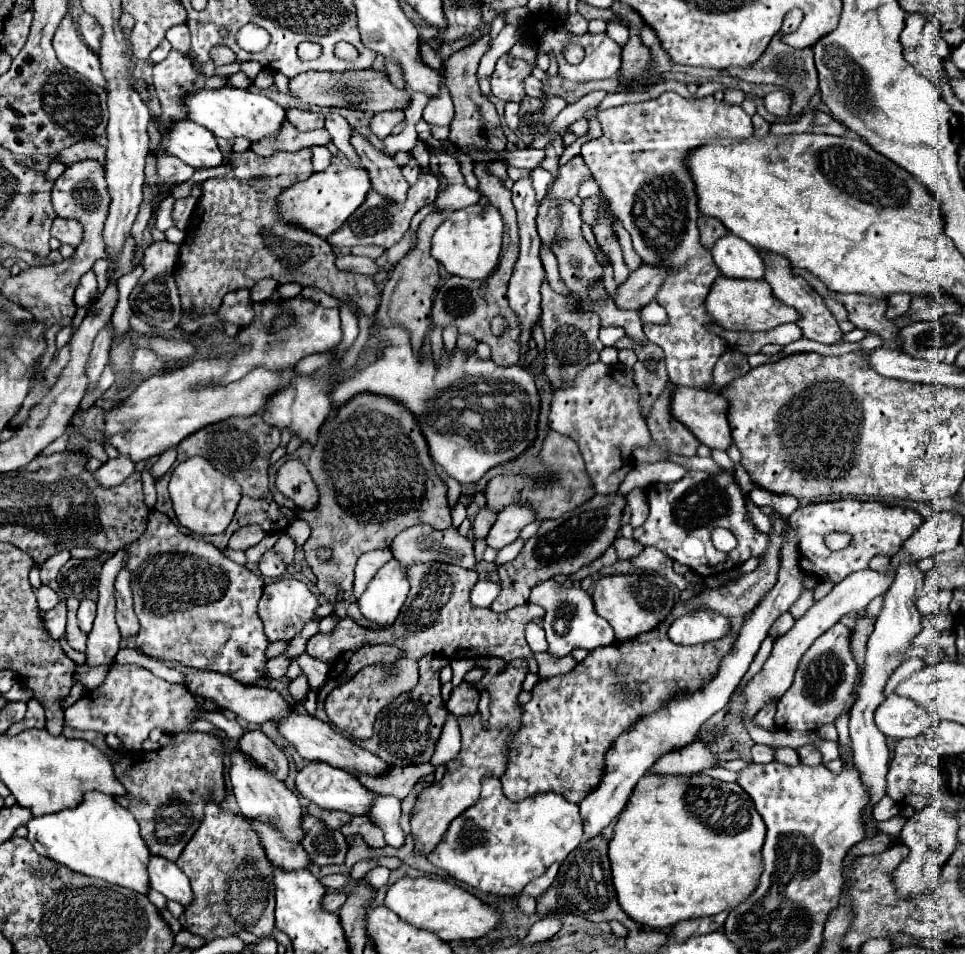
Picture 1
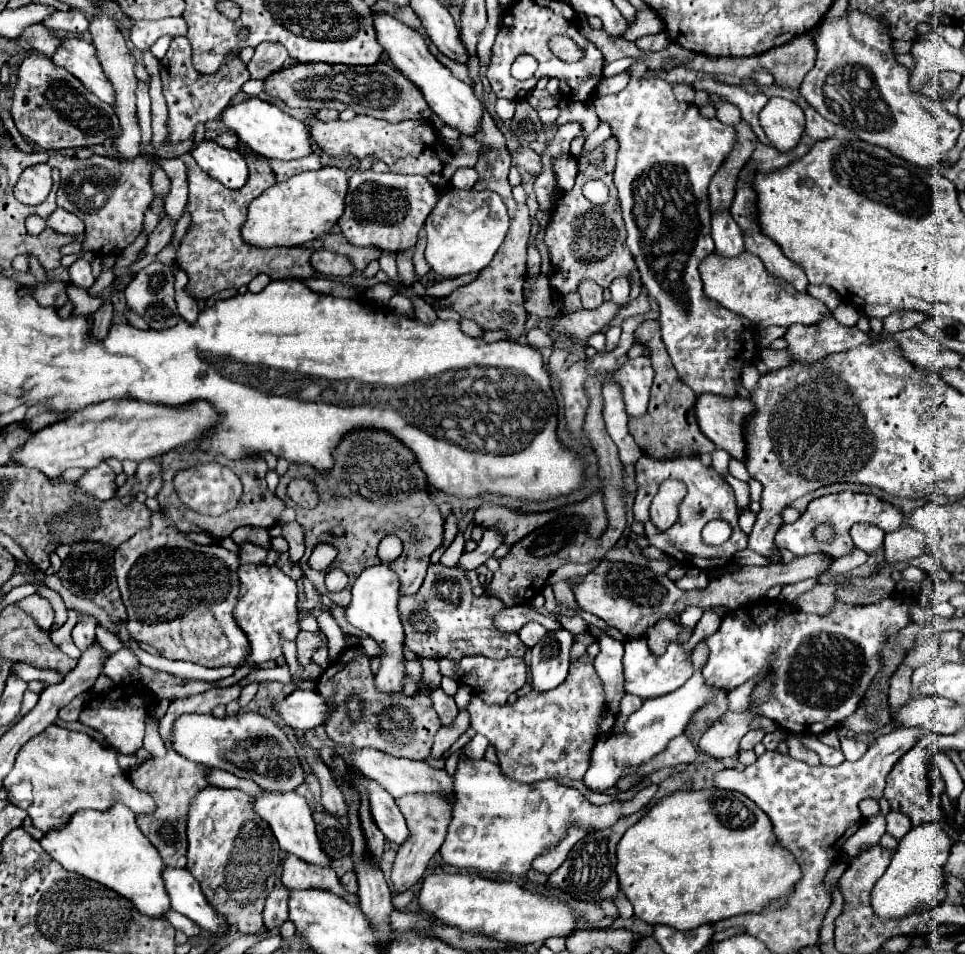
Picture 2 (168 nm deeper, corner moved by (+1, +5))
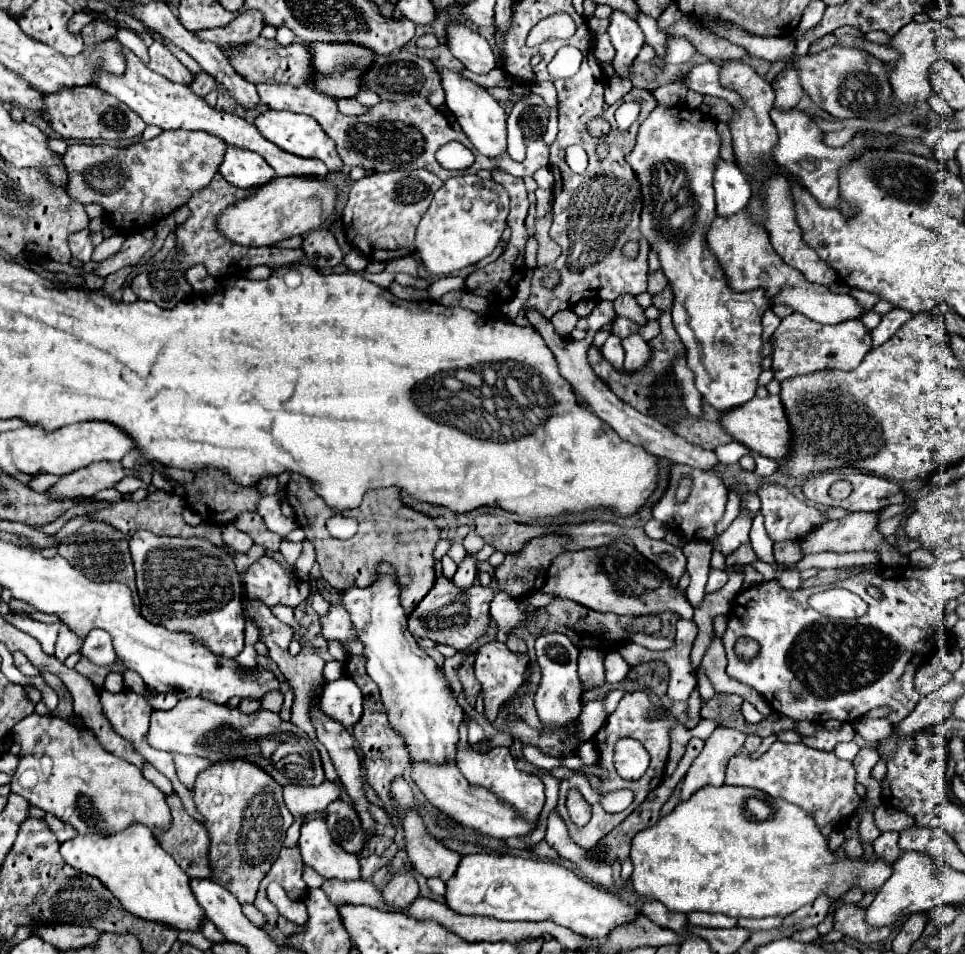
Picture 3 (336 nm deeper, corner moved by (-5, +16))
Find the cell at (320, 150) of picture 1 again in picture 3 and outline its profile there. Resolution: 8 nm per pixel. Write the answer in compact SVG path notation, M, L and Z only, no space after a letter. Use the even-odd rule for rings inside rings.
M124 50L124 52L128 56L126 74L124 76L112 76L112 74L104 72L96 78L96 86L100 90L112 94L120 102L124 102L146 124L154 124L162 130L202 130L202 132L208 132L208 134L212 134L220 140L224 140L226 144L232 144L236 148L244 148L244 150L252 150L252 152L260 154L276 170L278 176L306 176L306 178L328 176L328 168L326 168L324 162L308 160L308 158L300 158L300 156L290 156L288 152L284 152L282 148L278 148L276 144L266 140L254 124L248 124L240 116L210 108L206 104L206 100L196 96L188 86L170 82L164 76L158 76L156 72L148 70L146 64L142 64L130 50Z

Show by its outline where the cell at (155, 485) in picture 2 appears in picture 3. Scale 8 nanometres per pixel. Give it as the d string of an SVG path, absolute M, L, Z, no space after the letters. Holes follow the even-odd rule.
M125 476L120 480L120 484L116 484L116 490L124 496L124 494L132 494L136 490L143 488L146 489L148 485L138 477Z

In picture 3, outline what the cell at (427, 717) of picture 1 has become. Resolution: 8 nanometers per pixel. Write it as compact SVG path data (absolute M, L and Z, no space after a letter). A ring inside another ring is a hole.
M354 656L348 664L346 664L346 674L350 674L350 678L360 686L362 694L364 694L364 714L360 718L360 722L354 726L354 738L358 740L362 752L366 754L364 762L366 762L366 782L376 790L376 794L380 796L380 800L384 802L386 810L390 812L396 812L394 810L394 802L392 802L392 796L390 796L390 782L396 778L396 776L402 776L402 772L406 768L410 768L410 756L406 752L406 746L404 746L404 738L390 728L388 724L388 716L384 712L384 704L380 700L380 692L376 688L376 684L368 678L366 674L366 664L364 664L364 658L362 656Z

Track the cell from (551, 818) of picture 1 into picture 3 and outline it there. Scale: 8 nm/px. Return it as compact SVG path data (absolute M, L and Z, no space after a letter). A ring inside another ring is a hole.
M462 742L456 764L458 764L460 772L466 776L466 780L470 784L480 784L480 786L488 788L490 792L494 792L496 796L500 796L508 804L512 804L528 820L534 822L540 816L540 812L544 808L544 800L546 800L544 784L542 784L542 780L538 776L528 776L528 774L520 772L516 768L514 758L510 756L508 748L494 748L488 754L478 754L468 746L468 742Z

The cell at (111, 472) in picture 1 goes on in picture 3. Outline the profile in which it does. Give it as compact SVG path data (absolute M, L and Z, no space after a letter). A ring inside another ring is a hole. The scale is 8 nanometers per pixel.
M98 462L62 476L54 486L48 488L48 496L52 500L90 498L104 488L114 488L122 478L124 470L120 462Z

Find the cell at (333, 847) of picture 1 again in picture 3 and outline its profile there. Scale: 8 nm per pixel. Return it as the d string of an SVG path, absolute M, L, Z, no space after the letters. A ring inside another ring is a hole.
M336 800L328 806L326 824L336 844L340 844L350 854L360 854L370 840L370 834L366 834L362 828L358 812L346 800Z

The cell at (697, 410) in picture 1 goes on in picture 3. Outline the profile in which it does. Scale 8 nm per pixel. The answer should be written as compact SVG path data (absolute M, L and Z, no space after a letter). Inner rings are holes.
M754 396L748 404L722 414L720 420L724 430L736 442L748 446L752 452L774 458L774 460L788 458L788 448L792 448L792 432L790 432L790 424L788 424L780 396L766 396L766 398Z

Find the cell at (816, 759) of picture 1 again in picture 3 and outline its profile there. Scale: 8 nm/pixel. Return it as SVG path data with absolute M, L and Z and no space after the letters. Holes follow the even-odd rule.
M829 720L816 726L816 732L804 738L804 744L816 750L834 750L840 742L850 742L855 736L855 730L850 722Z

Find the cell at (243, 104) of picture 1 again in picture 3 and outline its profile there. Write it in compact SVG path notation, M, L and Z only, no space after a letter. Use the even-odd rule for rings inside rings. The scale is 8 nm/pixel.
M266 110L266 112L258 114L256 128L260 130L260 134L264 138L268 138L270 142L274 142L276 146L280 146L282 150L286 150L294 156L318 158L328 166L330 172L342 172L342 168L344 168L344 162L340 160L340 156L336 152L334 140L326 136L326 132L316 124L316 120L312 120L312 116L292 114L292 112L282 112L282 110L280 112L278 110Z

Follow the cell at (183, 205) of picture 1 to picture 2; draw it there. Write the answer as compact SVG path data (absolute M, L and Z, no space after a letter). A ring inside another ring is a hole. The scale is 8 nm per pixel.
M164 215L158 223L158 227L154 229L154 233L150 233L148 237L148 245L146 245L146 253L148 255L156 255L160 253L172 239L172 233L174 233L174 227L176 227L176 221L170 219L170 215Z

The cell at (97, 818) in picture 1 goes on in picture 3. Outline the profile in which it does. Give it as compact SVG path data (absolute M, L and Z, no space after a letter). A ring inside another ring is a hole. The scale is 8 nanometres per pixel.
M134 824L132 828L108 838L76 836L74 840L64 842L60 852L72 868L98 878L106 888L110 888L122 908L130 914L142 920L160 922L178 932L200 932L206 916L192 896L190 878L178 868L172 856L160 848L150 832L152 830L142 824Z

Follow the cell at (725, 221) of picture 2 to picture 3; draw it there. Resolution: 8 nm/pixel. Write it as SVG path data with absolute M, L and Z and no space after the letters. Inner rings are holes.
M718 160L714 172L714 190L716 190L716 210L718 216L732 216L748 204L752 198L752 186L748 184L744 172L736 162Z

